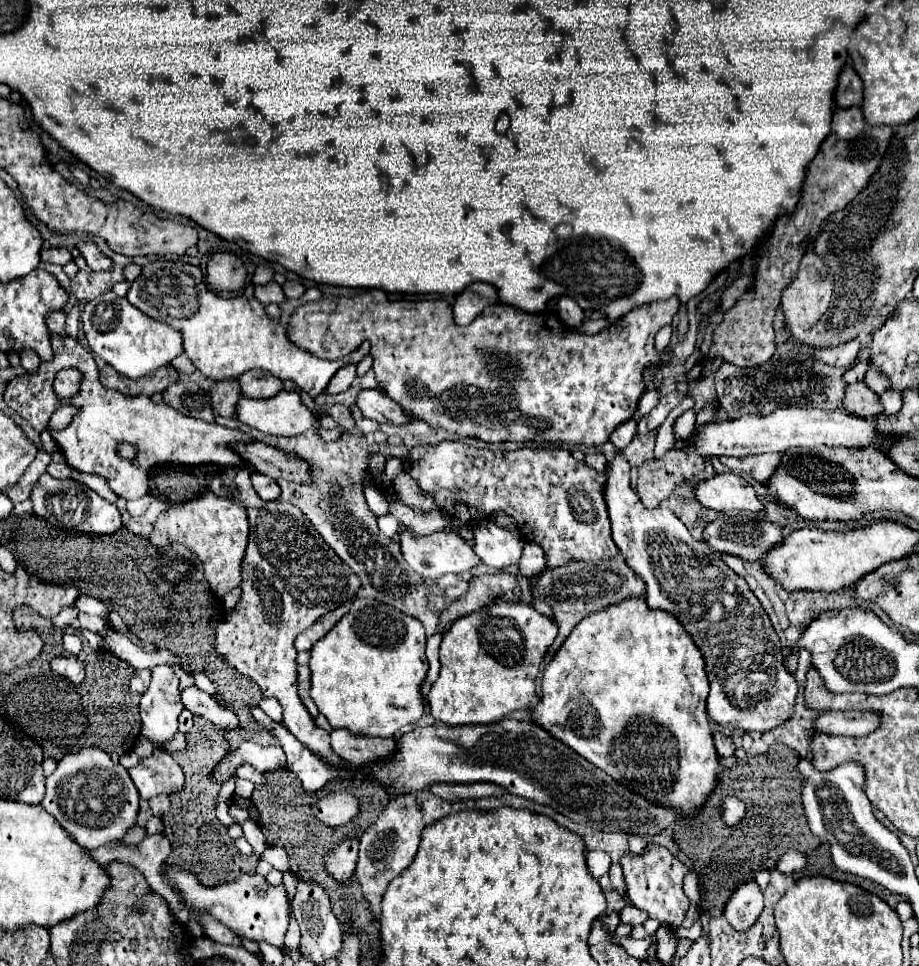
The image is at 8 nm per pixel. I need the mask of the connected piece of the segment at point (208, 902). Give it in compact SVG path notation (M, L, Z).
M167 862L161 866L161 874L165 880L171 882L171 888L177 892L181 904L193 914L193 918L207 912L209 916L213 916L215 920L219 920L235 934L247 940L269 942L275 948L283 948L283 936L287 932L287 922L289 922L289 902L283 886L271 886L265 878L255 874L255 876L239 876L233 882L207 888L197 880L193 872L175 868Z

